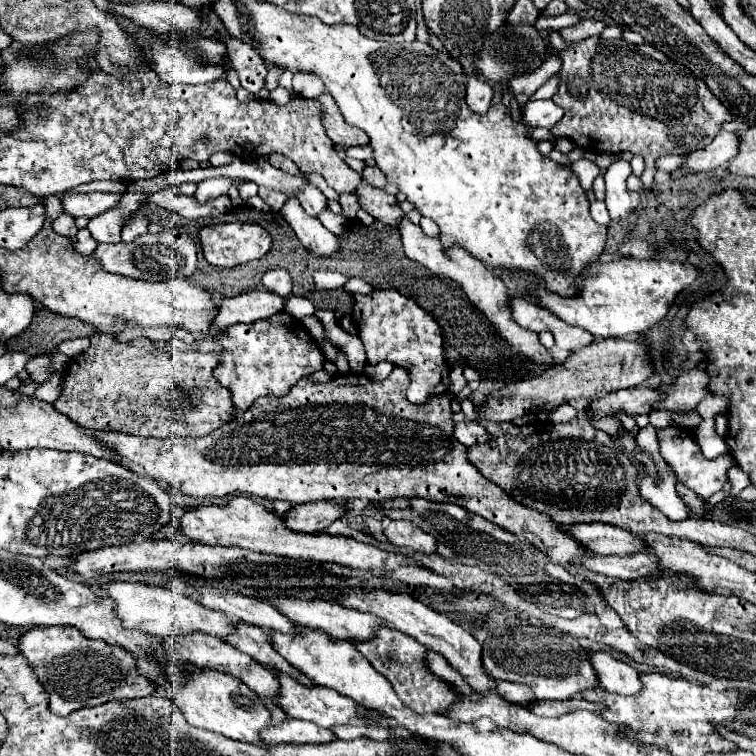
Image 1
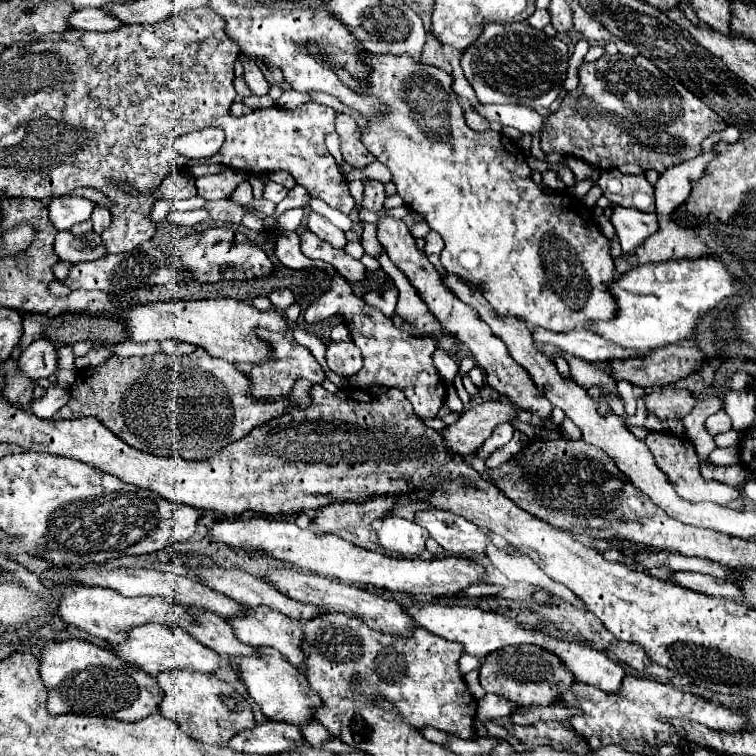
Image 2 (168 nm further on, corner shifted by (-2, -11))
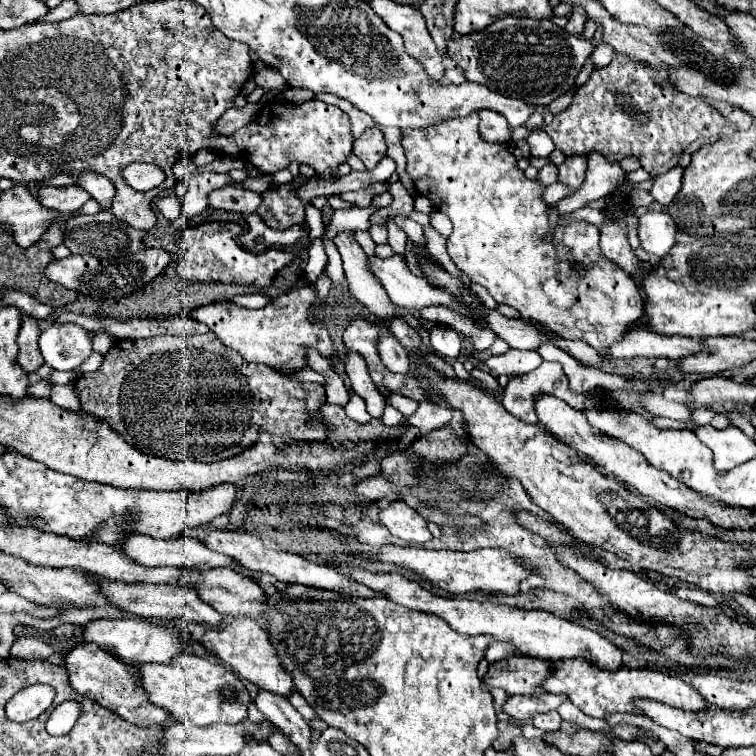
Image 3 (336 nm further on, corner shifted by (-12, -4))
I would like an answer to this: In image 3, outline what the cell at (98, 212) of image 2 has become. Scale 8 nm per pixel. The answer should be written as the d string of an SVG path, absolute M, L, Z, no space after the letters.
M86 173L86 175L80 175L78 181L80 181L80 187L86 189L102 205L102 209L112 207L114 185L106 177L100 177L98 173Z

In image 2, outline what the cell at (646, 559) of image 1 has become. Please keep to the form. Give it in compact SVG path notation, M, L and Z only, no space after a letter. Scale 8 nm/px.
M674 572L670 576L672 582L676 582L678 586L686 586L694 592L700 594L708 594L708 596L718 596L718 598L732 598L736 602L742 602L742 590L740 586L736 586L734 582L728 580L720 580L714 576L706 576L706 574L692 574L692 572Z

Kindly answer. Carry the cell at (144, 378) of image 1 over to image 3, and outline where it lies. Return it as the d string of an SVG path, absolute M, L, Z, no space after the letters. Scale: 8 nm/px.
M214 333L192 337L158 335L136 341L116 341L116 345L104 355L100 369L94 373L84 373L74 387L82 403L82 411L110 421L110 425L142 453L166 459L194 459L212 463L234 457L238 451L244 451L256 443L260 431L290 435L296 441L302 441L304 433L316 433L326 439L322 425L308 427L304 423L306 413L316 417L318 407L326 401L324 385L288 379L268 365L248 363L236 351L228 349Z

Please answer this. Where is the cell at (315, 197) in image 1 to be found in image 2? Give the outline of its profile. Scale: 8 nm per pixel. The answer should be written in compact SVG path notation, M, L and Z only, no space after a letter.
M312 212L312 214L308 216L306 224L308 224L308 228L310 228L316 236L320 236L324 242L332 244L334 248L344 248L344 246L346 246L346 236L344 236L344 232L342 232L340 228L336 228L332 222L328 222L326 218L322 218L322 216L318 216L318 214Z

